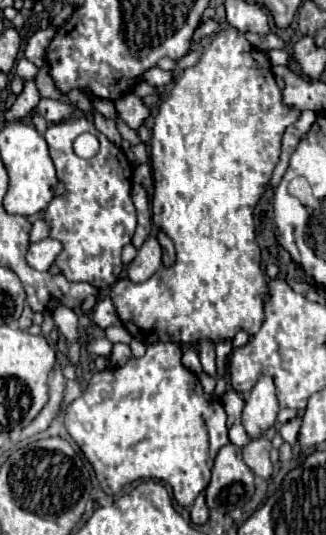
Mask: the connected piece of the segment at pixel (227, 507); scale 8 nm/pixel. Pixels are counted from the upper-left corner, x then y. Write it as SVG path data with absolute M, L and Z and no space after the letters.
M226 444L216 456L212 480L206 488L206 504L210 510L226 514L252 498L254 472L244 464L240 450L234 444Z

